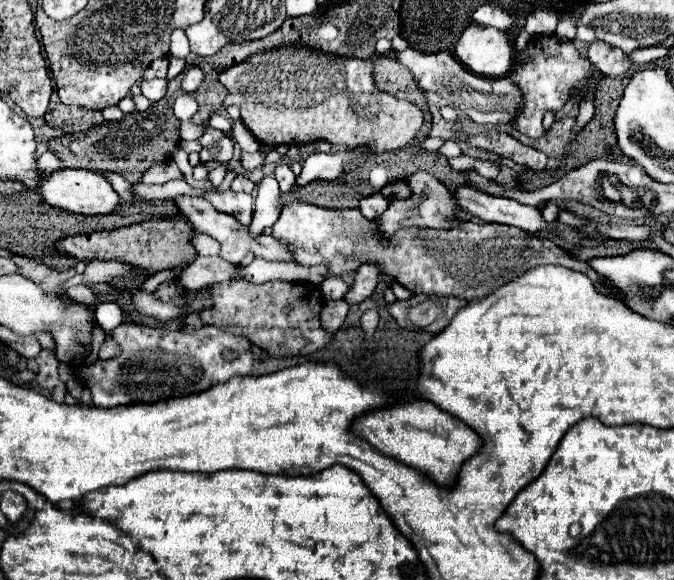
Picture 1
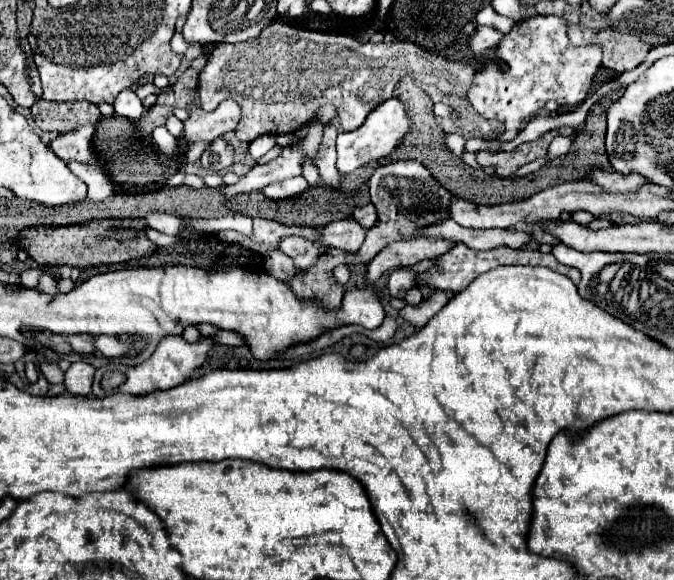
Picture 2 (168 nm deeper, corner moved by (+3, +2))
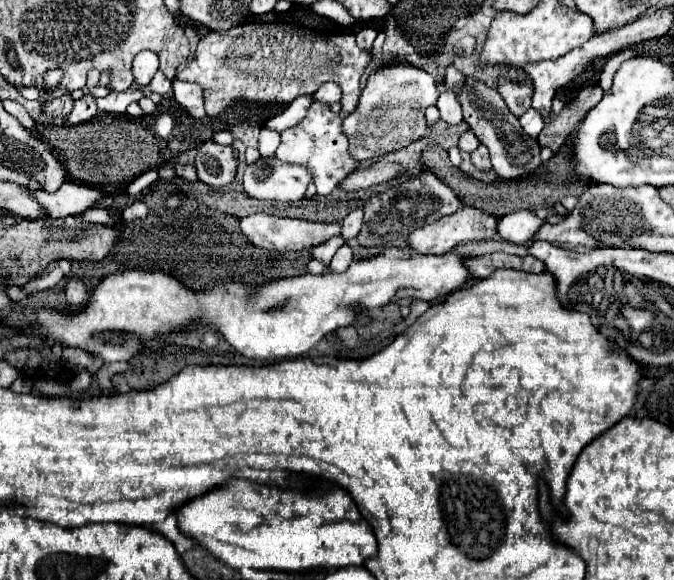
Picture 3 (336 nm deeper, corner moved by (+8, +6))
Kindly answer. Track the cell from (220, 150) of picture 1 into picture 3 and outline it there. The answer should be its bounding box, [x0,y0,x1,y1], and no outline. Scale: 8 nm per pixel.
[194,140,238,188]

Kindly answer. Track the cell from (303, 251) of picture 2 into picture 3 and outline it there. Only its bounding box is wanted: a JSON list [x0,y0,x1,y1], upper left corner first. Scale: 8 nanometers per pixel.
[310,236,344,264]

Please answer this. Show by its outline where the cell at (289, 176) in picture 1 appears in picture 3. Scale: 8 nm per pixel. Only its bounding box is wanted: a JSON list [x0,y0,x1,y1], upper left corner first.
[244,156,312,202]

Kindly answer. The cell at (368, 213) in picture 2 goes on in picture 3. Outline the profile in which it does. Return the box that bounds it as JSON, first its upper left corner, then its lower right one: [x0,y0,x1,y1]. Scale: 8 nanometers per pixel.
[342,208,362,242]

